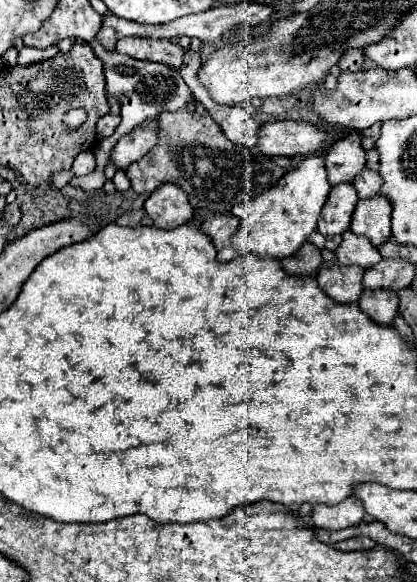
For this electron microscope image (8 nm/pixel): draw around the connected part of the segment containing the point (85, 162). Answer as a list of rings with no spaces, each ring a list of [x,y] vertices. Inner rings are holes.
[[[85,151],[85,153],[79,153],[71,165],[71,173],[75,177],[81,177],[81,175],[87,175],[95,169],[95,155],[91,151]]]

